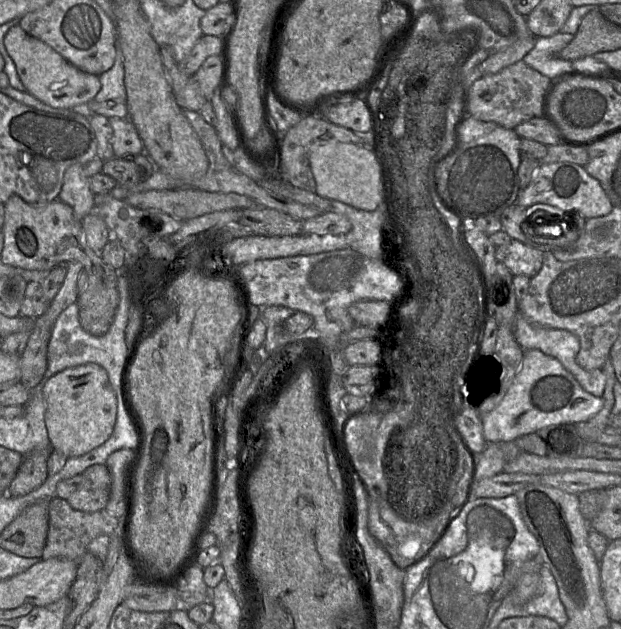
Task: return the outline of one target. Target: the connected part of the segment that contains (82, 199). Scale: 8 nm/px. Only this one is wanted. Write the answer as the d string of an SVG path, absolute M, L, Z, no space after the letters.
M75 163L66 169L58 198L73 209L79 221L90 214L94 206L90 178L84 174L84 168L85 164Z

